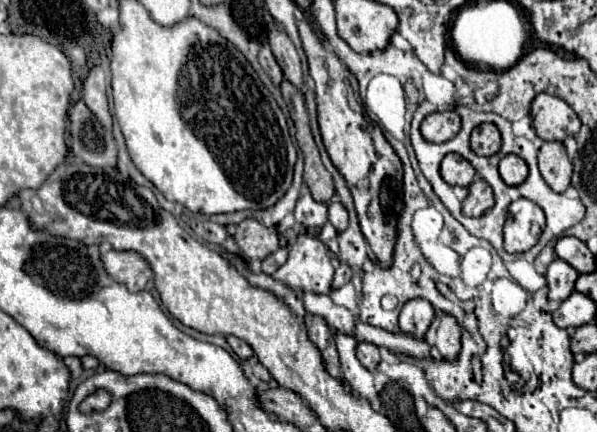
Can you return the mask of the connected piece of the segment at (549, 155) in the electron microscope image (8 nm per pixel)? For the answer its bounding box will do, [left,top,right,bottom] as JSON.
[538,142,572,192]

